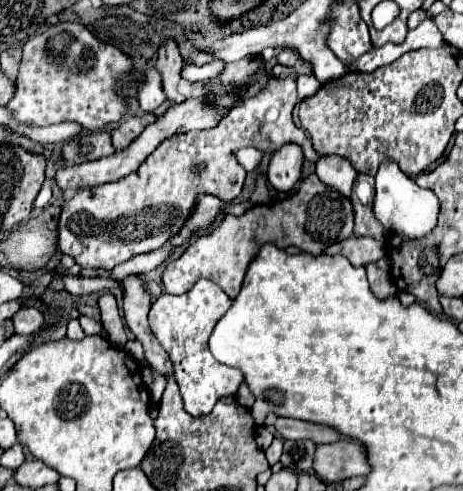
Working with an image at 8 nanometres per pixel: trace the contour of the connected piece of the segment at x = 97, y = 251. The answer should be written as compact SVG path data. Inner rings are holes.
M283 50L275 56L277 64L293 68L293 76L281 74L271 78L261 92L255 98L247 98L245 102L239 104L239 108L231 110L227 114L227 118L223 118L215 128L209 130L195 130L195 132L187 132L187 134L177 134L167 138L167 142L161 142L161 146L157 146L155 152L151 152L147 156L147 160L129 176L115 180L115 182L107 182L107 184L99 184L99 186L91 186L91 188L81 188L77 190L77 194L71 200L65 200L63 204L63 212L59 218L59 250L63 254L69 254L75 258L75 262L81 268L103 268L103 270L111 270L113 266L131 260L137 254L145 254L151 250L161 248L165 242L169 242L175 234L179 234L179 230L185 226L187 218L193 214L193 208L197 204L197 198L203 194L213 194L219 196L221 200L229 202L235 200L241 194L243 188L243 180L245 180L245 168L237 162L235 152L239 148L245 146L253 146L261 152L275 152L279 146L287 144L287 142L295 142L303 148L303 156L309 162L317 162L321 156L313 150L311 140L305 136L303 130L299 130L293 124L291 112L297 104L297 86L295 86L295 76L299 74L313 74L313 66L309 60L303 60L299 52L293 50ZM203 162L203 172L201 174L193 174L191 166Z

